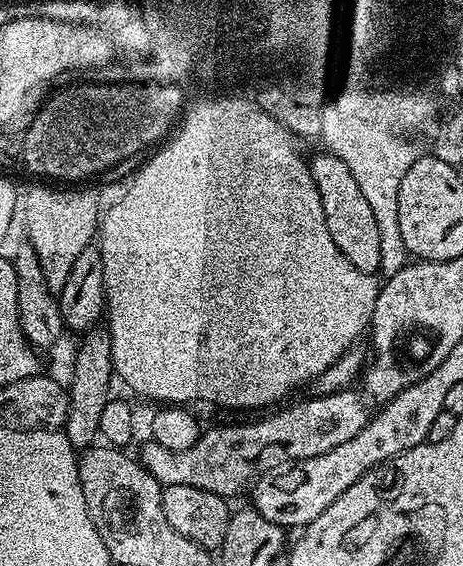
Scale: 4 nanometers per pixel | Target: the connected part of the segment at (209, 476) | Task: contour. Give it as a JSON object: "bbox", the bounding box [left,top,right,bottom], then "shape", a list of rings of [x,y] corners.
{"bbox":[138,389,370,499],"shape":[[[349,389],[322,397],[314,395],[312,399],[294,403],[252,423],[207,428],[188,451],[168,451],[148,439],[140,449],[138,460],[164,487],[198,487],[228,499],[272,467],[284,461],[322,455],[358,434],[368,422],[370,413],[366,411],[361,394],[355,391]]]}

